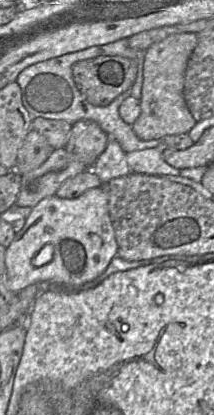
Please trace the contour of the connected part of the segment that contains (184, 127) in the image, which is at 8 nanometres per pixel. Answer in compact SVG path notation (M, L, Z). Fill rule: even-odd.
M196 33L171 34L145 50L141 113L131 125L141 140L163 140L168 135L188 134L197 123L186 105L183 88L187 63L198 40Z

